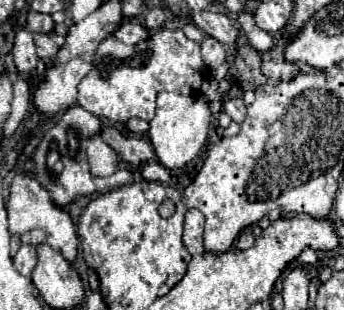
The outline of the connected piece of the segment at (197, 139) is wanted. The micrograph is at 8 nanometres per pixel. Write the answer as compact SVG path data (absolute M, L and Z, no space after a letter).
M159 92L157 94L157 108L155 118L149 122L149 140L155 150L157 160L169 168L183 168L187 162L191 162L201 146L207 140L207 128L209 128L209 106L201 98L181 96L177 92Z

